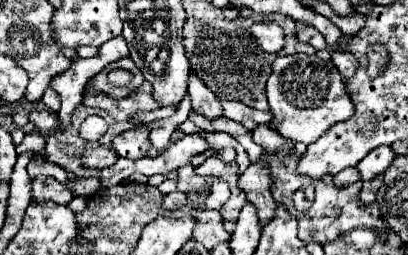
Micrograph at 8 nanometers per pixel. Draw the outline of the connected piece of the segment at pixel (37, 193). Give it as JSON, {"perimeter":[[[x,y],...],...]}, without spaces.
{"perimeter":[[[38,176],[32,180],[32,196],[38,202],[54,200],[56,204],[62,204],[62,206],[66,206],[72,200],[70,190],[50,176]]]}

